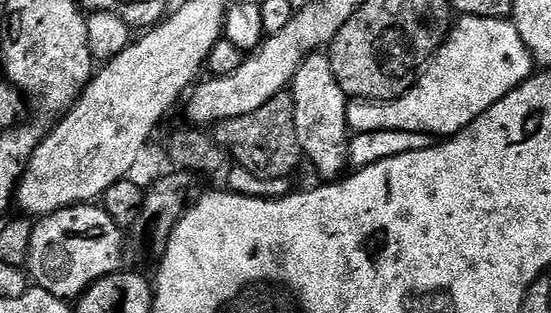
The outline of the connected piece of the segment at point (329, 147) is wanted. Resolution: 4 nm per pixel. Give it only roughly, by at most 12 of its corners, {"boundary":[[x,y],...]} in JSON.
{"boundary":[[309,55],[290,82],[303,160],[346,169],[350,99],[331,60]]}

